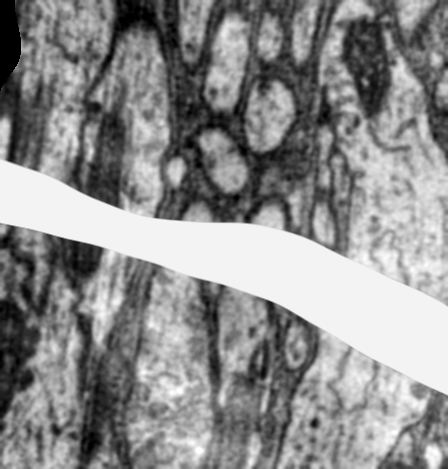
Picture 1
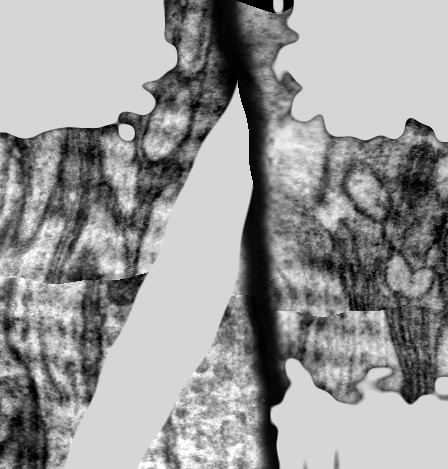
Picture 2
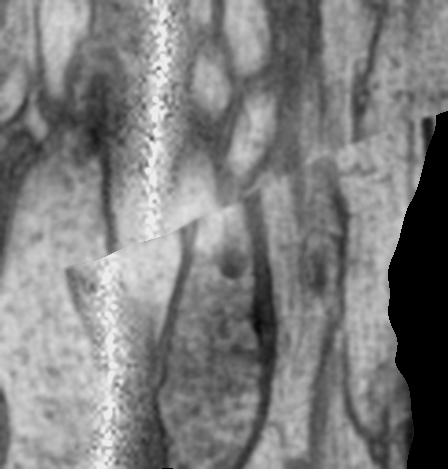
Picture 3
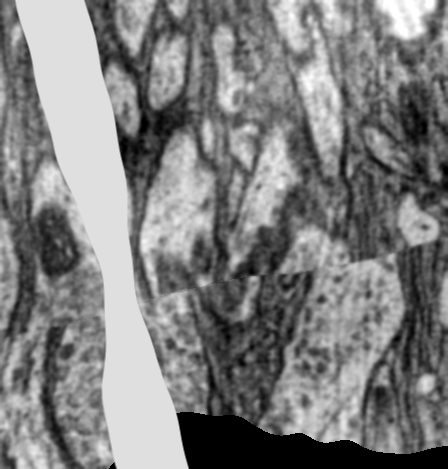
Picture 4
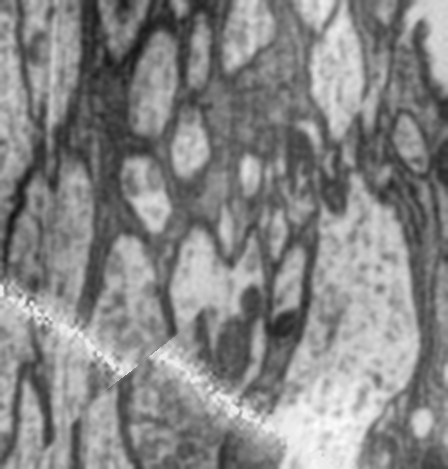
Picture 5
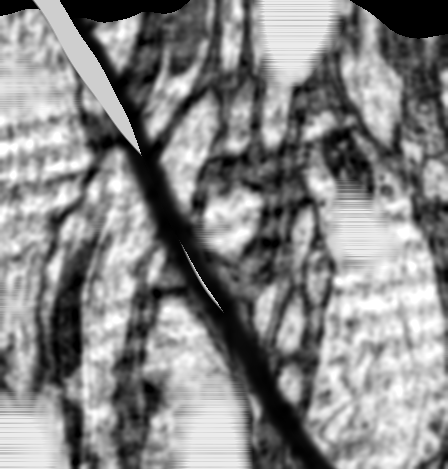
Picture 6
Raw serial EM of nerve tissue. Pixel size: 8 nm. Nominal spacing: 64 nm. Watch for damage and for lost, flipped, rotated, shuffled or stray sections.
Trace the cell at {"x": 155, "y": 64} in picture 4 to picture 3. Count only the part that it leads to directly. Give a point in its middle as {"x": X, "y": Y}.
{"x": 209, "y": 92}

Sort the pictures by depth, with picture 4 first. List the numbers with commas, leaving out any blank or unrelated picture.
4, 2, 3, 5, 6, 1

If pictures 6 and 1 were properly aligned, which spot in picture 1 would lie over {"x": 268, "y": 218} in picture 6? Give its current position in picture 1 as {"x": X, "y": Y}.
{"x": 295, "y": 111}

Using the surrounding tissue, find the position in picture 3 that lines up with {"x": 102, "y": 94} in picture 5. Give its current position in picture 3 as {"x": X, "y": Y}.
{"x": 297, "y": 48}

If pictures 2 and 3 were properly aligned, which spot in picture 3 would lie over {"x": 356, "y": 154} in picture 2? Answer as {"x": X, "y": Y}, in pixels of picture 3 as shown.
{"x": 20, "y": 68}

